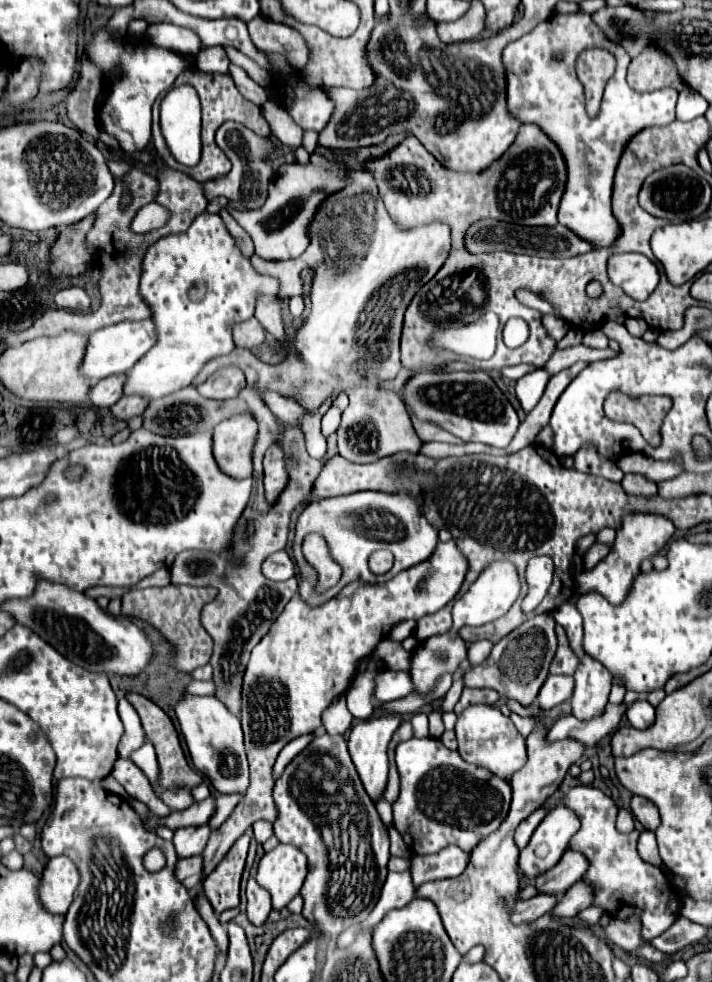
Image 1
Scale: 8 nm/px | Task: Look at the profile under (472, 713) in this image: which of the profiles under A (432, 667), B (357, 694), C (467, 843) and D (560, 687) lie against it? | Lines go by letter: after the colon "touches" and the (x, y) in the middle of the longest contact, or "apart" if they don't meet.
A: apart
B: apart
C: touches (481, 766)
D: apart

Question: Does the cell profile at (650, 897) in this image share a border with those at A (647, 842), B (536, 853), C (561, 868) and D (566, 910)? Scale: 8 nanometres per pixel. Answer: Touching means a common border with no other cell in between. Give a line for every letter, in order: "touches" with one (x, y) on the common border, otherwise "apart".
A: touches (642, 858)
B: touches (577, 816)
C: touches (585, 858)
D: touches (590, 889)

